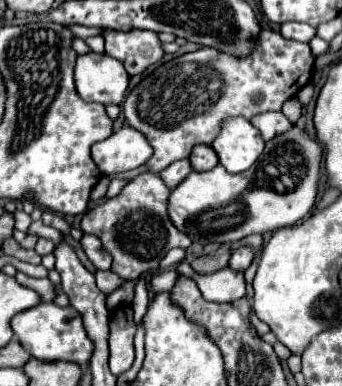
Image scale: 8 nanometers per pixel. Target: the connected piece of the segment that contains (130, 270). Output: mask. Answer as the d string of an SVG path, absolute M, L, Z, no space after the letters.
M139 174L135 176L133 180L129 180L125 184L125 188L121 190L119 196L111 198L111 200L105 200L105 202L99 202L95 208L89 208L85 214L83 214L83 220L81 220L81 230L85 234L95 234L101 242L103 242L103 248L113 256L113 266L111 270L115 274L119 274L121 278L125 280L137 280L141 278L145 272L149 270L157 270L161 258L171 250L171 248L183 248L187 250L191 246L191 240L185 238L185 234L181 234L173 222L169 220L169 214L167 214L167 204L169 204L169 188L161 182L161 178L157 174Z

